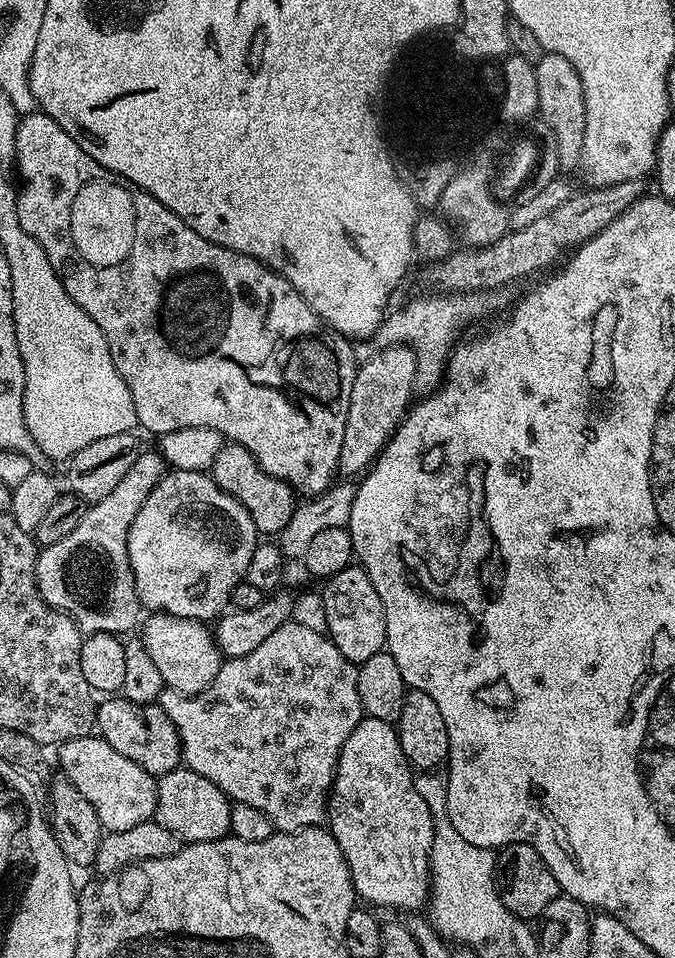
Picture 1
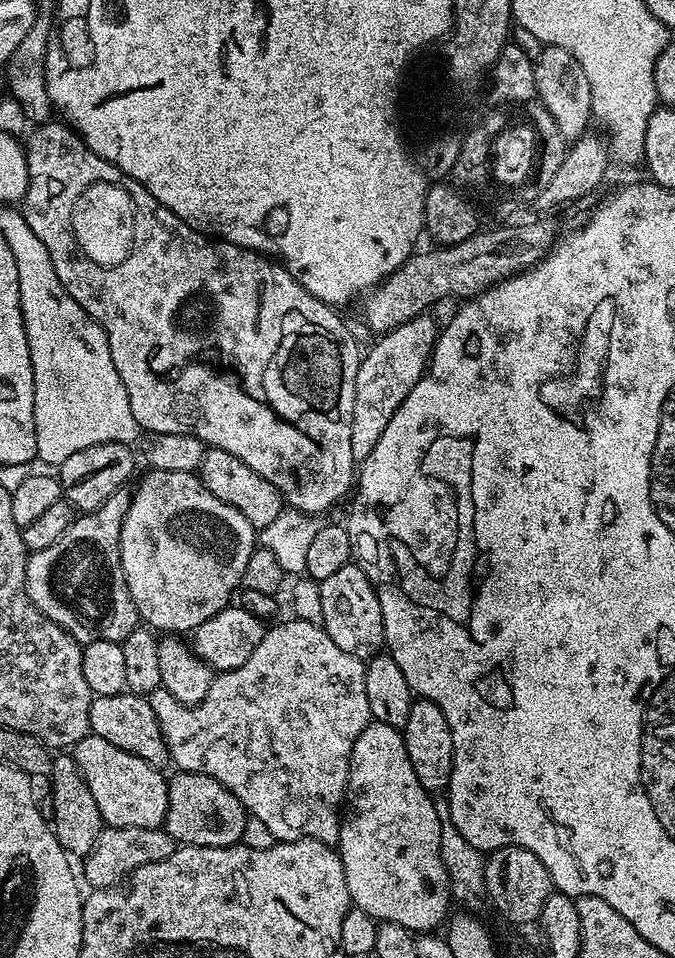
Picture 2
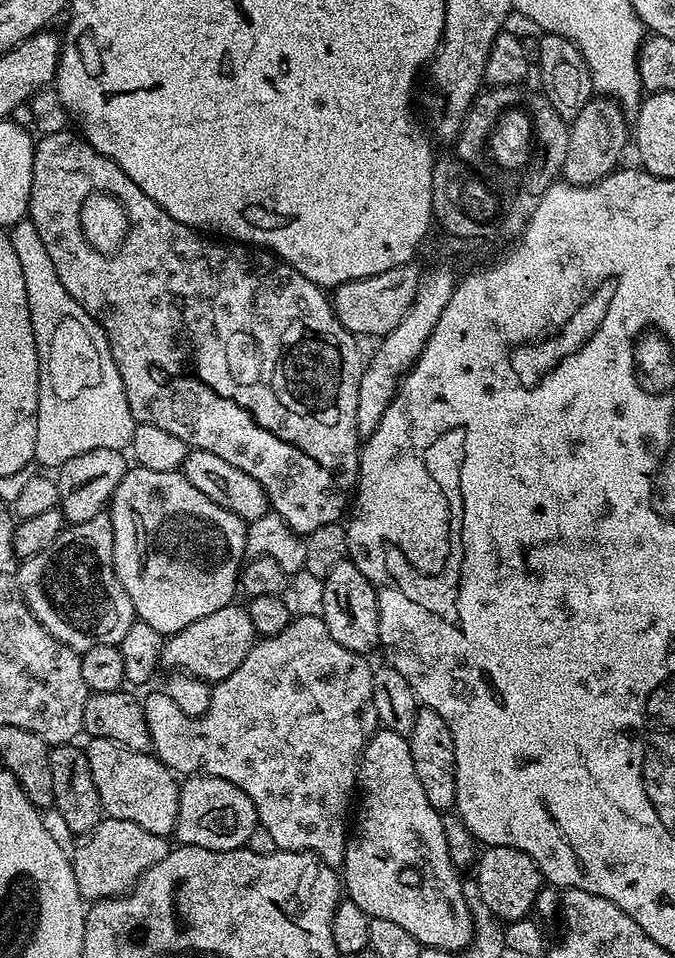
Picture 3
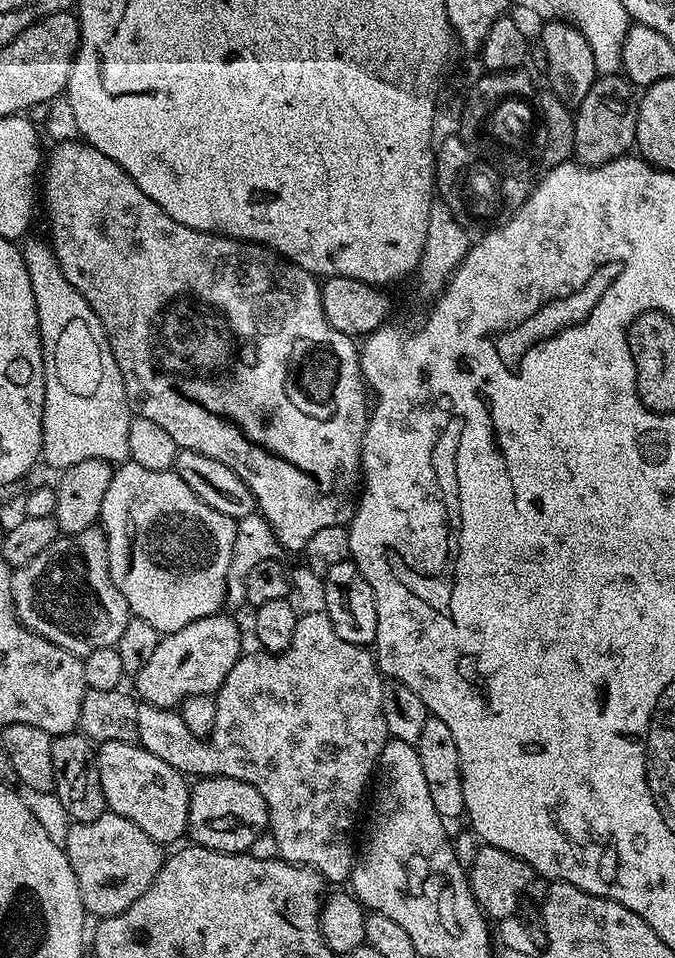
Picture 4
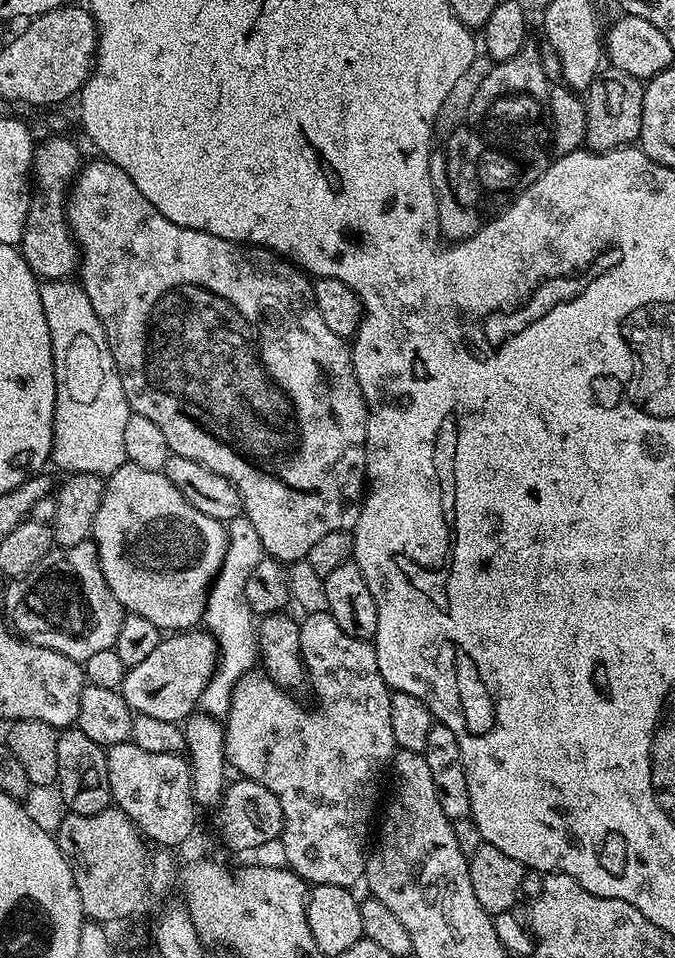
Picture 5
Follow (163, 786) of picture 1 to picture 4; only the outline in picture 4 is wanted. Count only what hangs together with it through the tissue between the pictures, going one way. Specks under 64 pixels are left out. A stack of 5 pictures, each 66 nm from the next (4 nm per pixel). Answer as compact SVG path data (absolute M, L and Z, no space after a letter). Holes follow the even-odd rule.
M205 776L197 779L191 785L188 794L188 831L187 835L192 836L191 843L201 848L209 848L215 852L243 852L257 843L256 836L260 836L269 831L268 827L268 807L266 798L258 794L254 786L246 782L238 782L238 778L229 776Z

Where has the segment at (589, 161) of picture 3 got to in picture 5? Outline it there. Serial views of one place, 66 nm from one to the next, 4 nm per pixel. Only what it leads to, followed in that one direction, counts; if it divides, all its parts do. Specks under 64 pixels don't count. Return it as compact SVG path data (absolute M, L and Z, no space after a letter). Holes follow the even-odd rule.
M611 66L601 67L594 82L586 90L585 145L594 152L609 152L615 148L632 146L639 141L642 130L642 102L645 81Z

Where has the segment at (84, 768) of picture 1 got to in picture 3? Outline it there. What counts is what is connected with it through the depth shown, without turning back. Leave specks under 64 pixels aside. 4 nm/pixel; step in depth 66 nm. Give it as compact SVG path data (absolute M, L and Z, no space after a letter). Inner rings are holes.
M91 738L87 743L90 774L98 790L103 815L134 822L142 826L142 830L150 830L150 834L171 837L178 818L180 784L177 773L148 752L135 752L106 738Z

